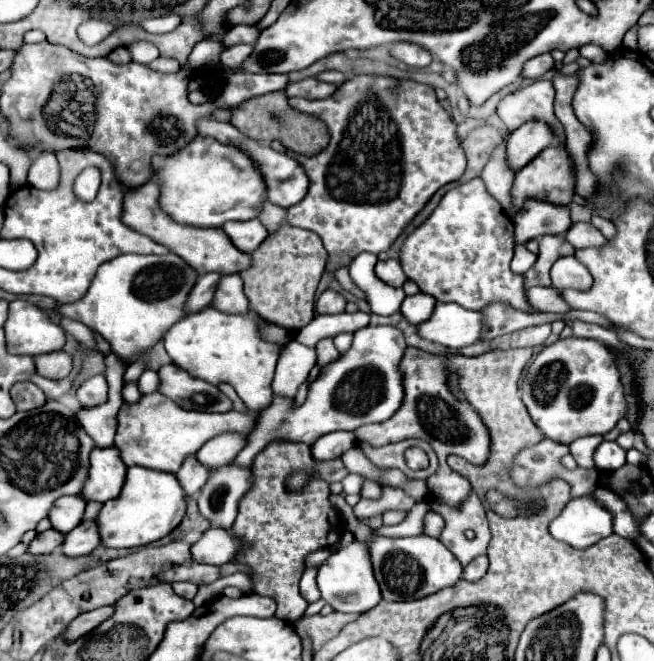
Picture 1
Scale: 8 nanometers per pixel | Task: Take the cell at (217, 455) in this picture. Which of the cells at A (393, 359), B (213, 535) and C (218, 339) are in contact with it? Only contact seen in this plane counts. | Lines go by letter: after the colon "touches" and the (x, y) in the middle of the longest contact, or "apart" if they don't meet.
A: touches (240, 450)
B: apart
C: apart

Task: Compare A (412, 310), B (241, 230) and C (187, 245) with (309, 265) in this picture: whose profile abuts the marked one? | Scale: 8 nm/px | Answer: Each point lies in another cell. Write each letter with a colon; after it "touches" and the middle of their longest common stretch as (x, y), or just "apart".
A: apart
B: touches (261, 243)
C: touches (250, 266)

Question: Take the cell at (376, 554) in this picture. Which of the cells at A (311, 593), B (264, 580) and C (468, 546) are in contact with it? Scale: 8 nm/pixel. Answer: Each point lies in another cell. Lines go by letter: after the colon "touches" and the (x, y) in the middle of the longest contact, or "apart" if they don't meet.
A: apart
B: touches (334, 508)
C: touches (450, 551)

